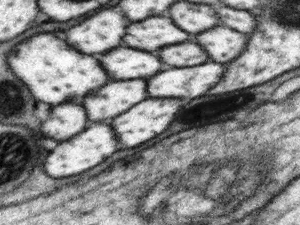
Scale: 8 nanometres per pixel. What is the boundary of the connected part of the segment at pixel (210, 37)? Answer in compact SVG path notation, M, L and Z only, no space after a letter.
M213 27L213 29L197 35L197 43L201 43L205 47L205 51L209 51L209 55L213 55L213 61L229 63L229 61L237 59L237 55L245 49L247 35L225 29L225 27Z

